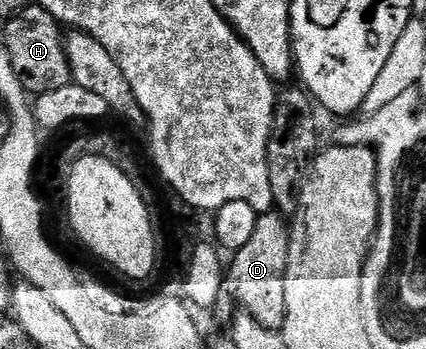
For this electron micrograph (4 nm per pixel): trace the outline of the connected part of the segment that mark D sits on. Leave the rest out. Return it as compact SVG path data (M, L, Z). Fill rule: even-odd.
M269 212L259 215L250 242L241 250L231 255L232 266L227 267L224 279L224 294L232 297L240 305L243 313L250 315L254 320L261 322L268 330L279 331L286 317L286 264L290 252L290 236L292 231L284 215L279 212Z

